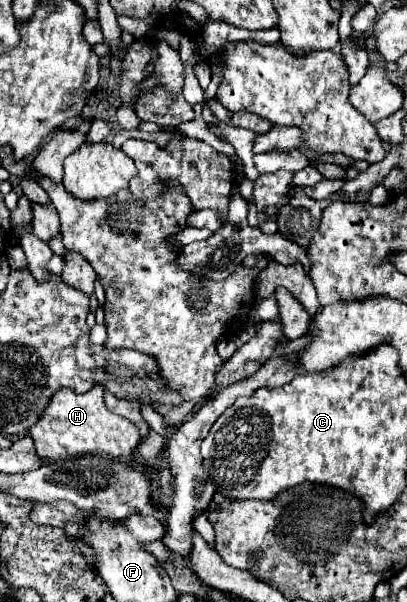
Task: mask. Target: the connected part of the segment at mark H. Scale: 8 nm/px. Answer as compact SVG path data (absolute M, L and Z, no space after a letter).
M94 385L88 393L74 393L72 389L60 389L48 409L42 413L40 421L30 429L30 435L36 445L36 453L48 461L58 459L74 459L84 455L108 455L116 459L132 461L138 443L140 433L138 429L126 419L116 413L110 413L104 405L104 387Z

